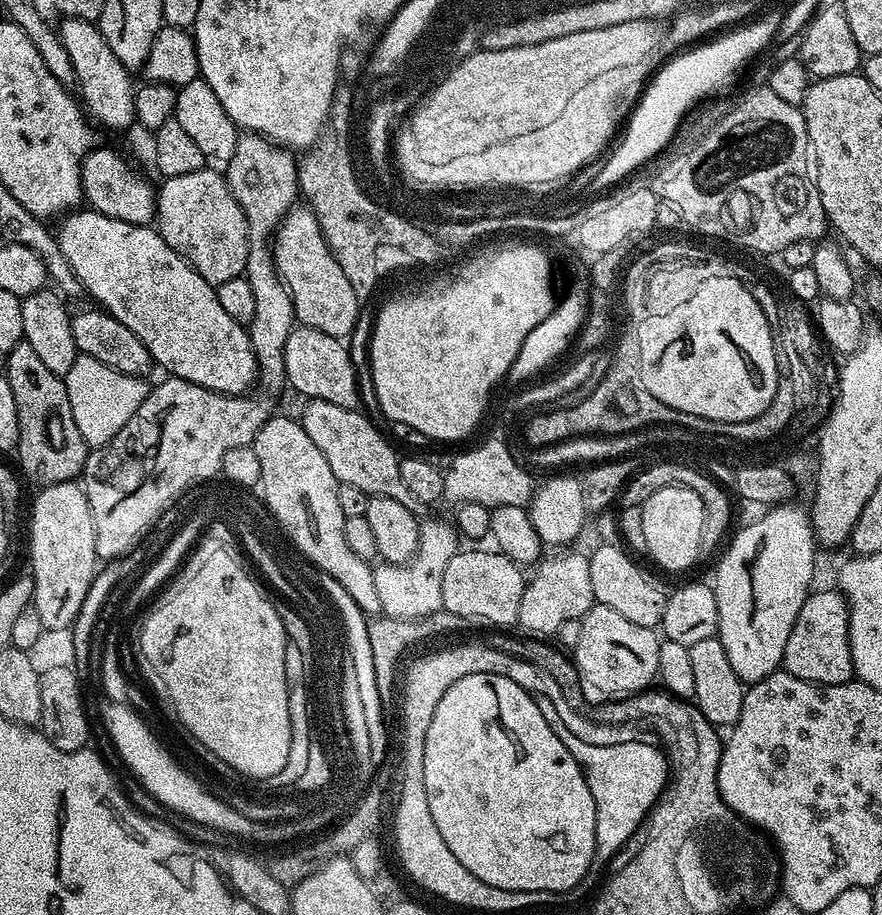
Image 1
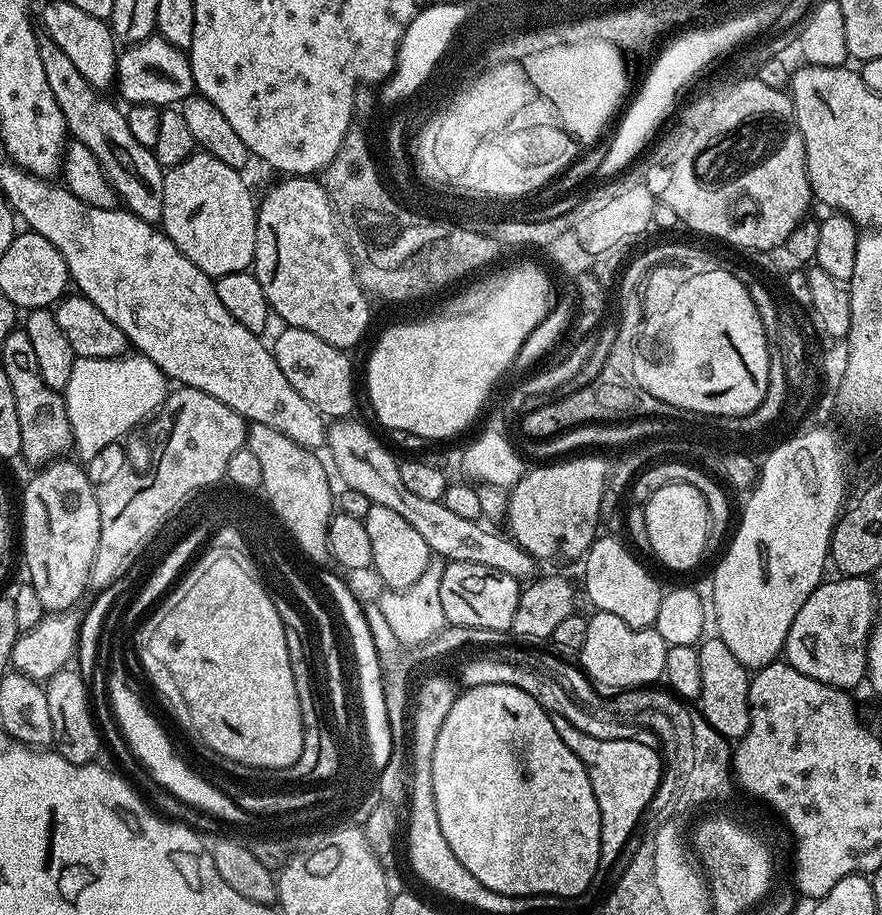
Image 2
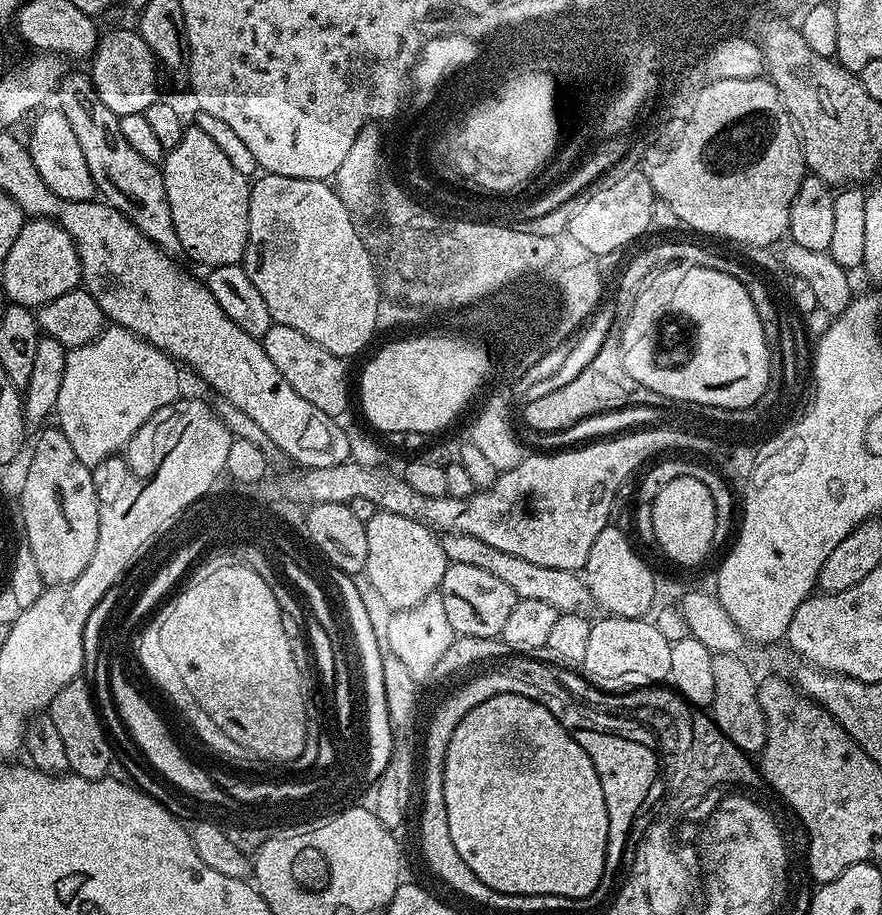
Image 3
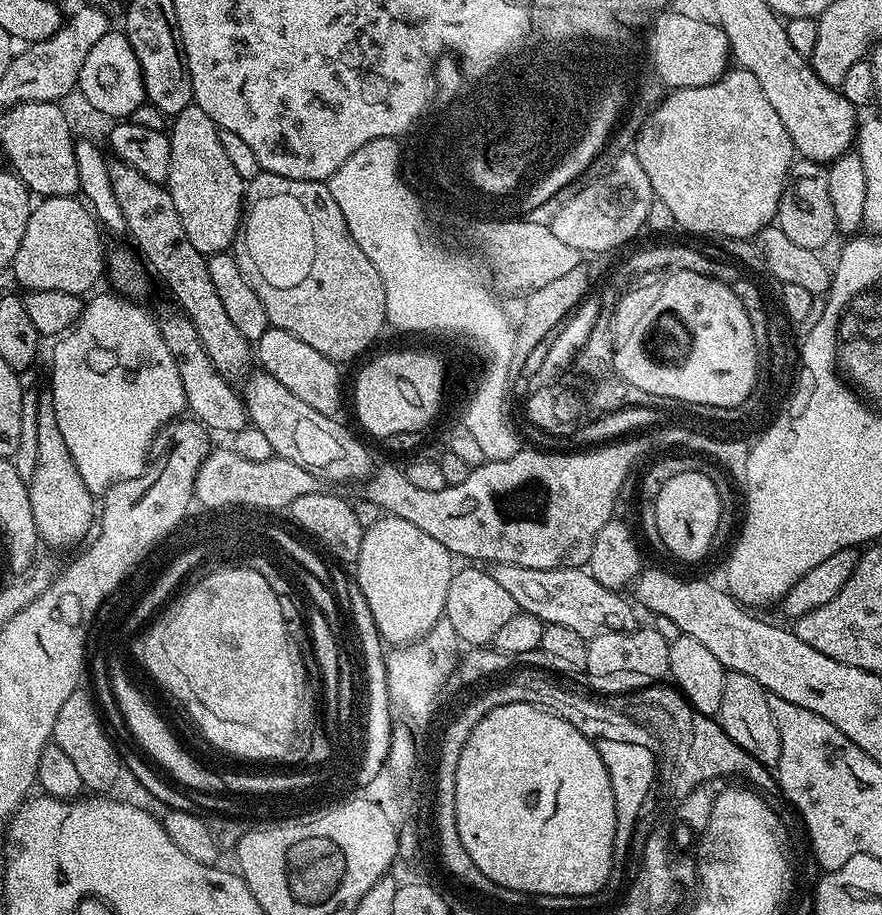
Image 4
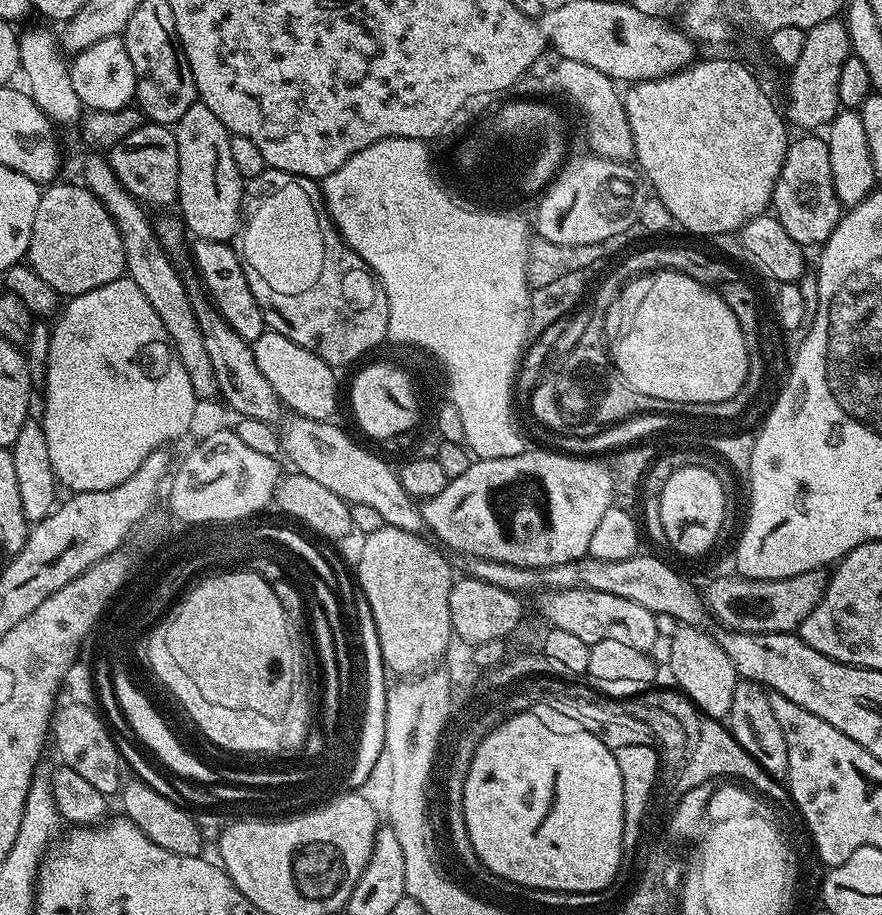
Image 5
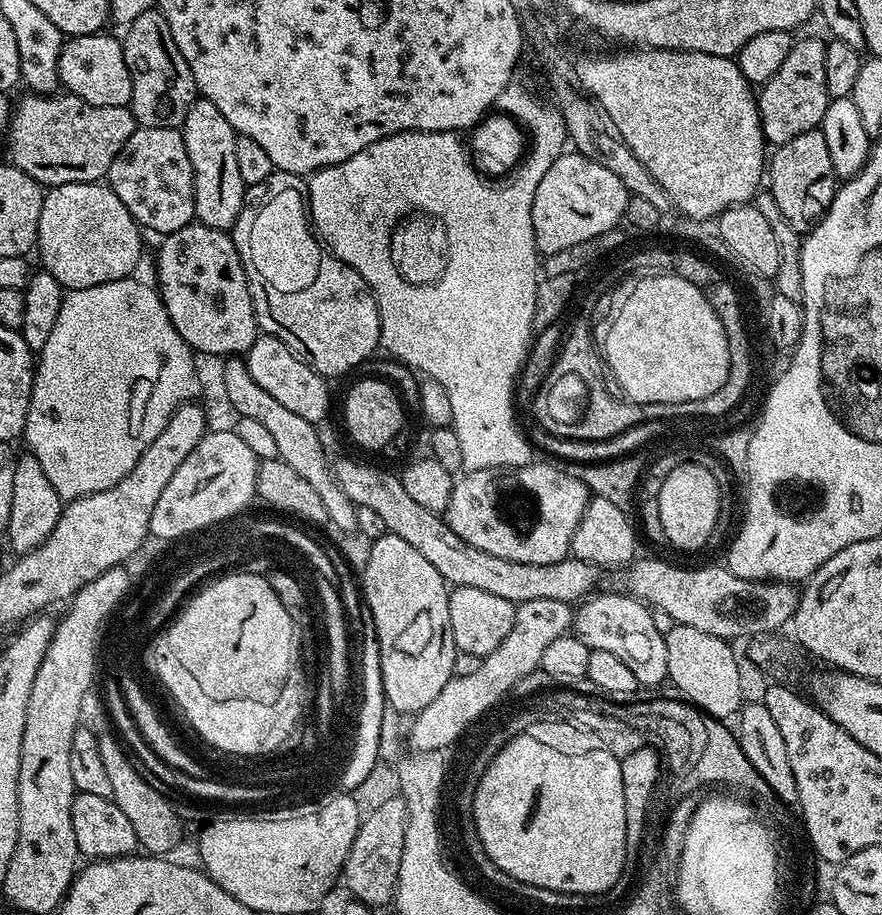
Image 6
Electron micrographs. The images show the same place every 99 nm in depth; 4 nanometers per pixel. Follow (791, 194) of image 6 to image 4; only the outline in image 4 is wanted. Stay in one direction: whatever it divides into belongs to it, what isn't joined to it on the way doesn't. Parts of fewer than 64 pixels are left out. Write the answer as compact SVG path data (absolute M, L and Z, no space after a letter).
M797 159L788 174L788 182L784 185L784 193L778 202L778 210L774 221L775 227L790 238L797 246L806 246L806 250L820 252L837 235L834 206L830 202L830 182L828 169L814 160Z

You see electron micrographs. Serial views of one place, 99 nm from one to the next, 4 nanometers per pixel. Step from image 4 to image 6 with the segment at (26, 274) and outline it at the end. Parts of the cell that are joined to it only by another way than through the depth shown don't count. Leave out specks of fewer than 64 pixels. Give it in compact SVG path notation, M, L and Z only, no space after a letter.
M107 183L58 184L44 192L35 251L40 252L43 271L50 273L61 289L86 290L86 286L126 280L135 273L144 248L140 235L140 225Z

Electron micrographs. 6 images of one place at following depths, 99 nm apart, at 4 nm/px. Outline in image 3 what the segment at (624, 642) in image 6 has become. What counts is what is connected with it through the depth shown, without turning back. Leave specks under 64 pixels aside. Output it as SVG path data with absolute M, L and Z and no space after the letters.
M447 533L443 537L444 553L448 555L453 564L465 564L466 566L479 566L489 574L494 574L500 581L506 582L510 590L514 590L517 598L529 600L535 598L538 602L550 602L550 606L556 608L557 613L577 612L587 613L588 607L593 607L594 601L590 590L584 585L583 575L570 570L554 570L546 566L537 566L534 562L526 562L526 558L514 558L514 554L506 554L487 542L481 542L470 534Z

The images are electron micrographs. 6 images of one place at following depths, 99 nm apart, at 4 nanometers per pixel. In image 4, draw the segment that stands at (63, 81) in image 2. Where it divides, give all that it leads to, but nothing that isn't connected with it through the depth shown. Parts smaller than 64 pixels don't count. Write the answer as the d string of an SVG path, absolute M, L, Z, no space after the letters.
M112 162L108 169L114 194L118 197L118 206L122 206L122 214L126 217L127 233L136 242L139 255L153 273L156 271L164 279L165 286L180 303L177 304L179 311L188 316L194 330L198 330L198 338L222 378L229 382L243 381L253 367L251 364L254 364L253 341L247 340L226 314L222 297L218 295L218 289L210 278L208 257L194 250L186 230L182 230L182 218L178 218L178 209L174 206L174 198L170 198L167 187L142 178L142 174L138 174L138 170L129 164Z

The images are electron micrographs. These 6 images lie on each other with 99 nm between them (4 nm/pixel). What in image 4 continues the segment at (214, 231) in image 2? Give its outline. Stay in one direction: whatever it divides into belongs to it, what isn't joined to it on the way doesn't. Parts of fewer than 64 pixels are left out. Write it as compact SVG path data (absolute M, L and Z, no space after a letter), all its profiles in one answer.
M195 103L186 106L174 117L168 132L170 142L170 174L166 181L166 187L170 198L174 198L174 206L178 209L178 218L182 218L182 230L190 237L190 243L194 250L198 250L203 256L215 256L217 252L228 252L231 244L238 240L238 233L242 228L242 213L246 208L246 182L234 170L230 163L230 157L222 147L221 129Z

